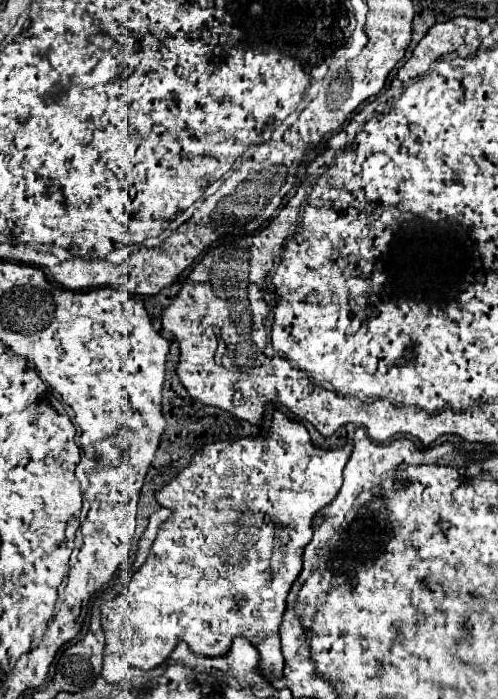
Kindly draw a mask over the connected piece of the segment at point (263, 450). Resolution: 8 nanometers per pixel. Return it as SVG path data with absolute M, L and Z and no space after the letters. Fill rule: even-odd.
M280 411L274 413L272 427L270 427L266 437L244 437L244 439L234 441L234 443L216 441L216 443L204 445L204 449L194 455L194 459L188 463L186 469L182 469L168 485L164 485L162 489L156 491L156 501L162 507L172 509L174 515L166 523L162 523L146 563L132 577L130 585L116 599L106 601L102 605L102 627L104 627L104 633L106 633L104 667L102 667L104 679L110 681L110 683L118 683L118 681L122 681L126 677L128 667L138 667L138 669L144 669L144 671L154 669L156 665L160 665L162 661L168 659L168 653L180 641L186 641L194 653L210 655L210 657L212 655L222 655L222 653L226 653L230 649L232 639L236 635L244 635L258 649L262 673L266 677L278 677L282 673L282 667L284 667L284 657L282 657L282 651L280 651L278 627L282 623L282 615L284 615L284 609L286 609L286 595L288 595L292 583L296 581L296 577L298 577L298 573L302 569L302 549L312 537L312 519L314 519L316 513L320 512L324 506L327 506L338 495L338 491L342 487L342 471L344 471L344 467L346 467L346 463L350 459L350 453L352 453L350 445L344 445L342 449L318 449L318 447L314 447L306 427L302 423L298 423L298 421L288 419ZM274 545L278 545L280 553L282 553L282 565L280 565L278 571L272 571L272 567L270 567Z

